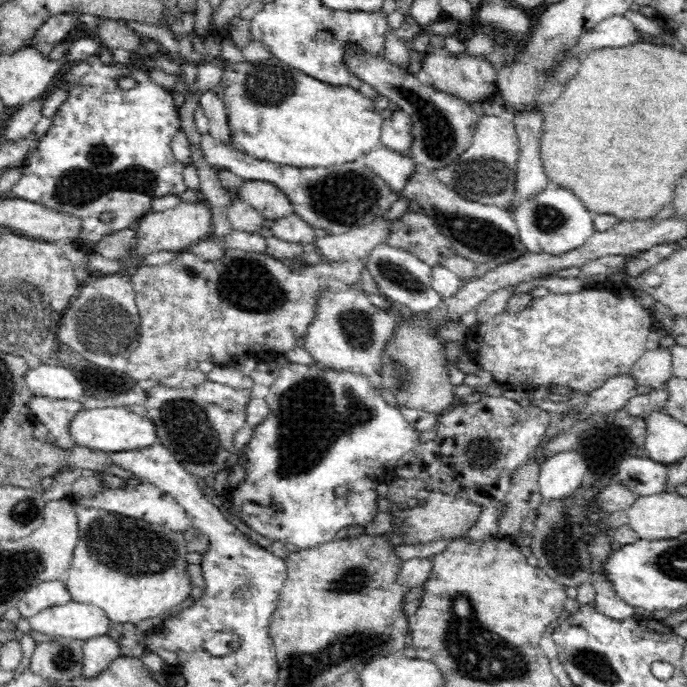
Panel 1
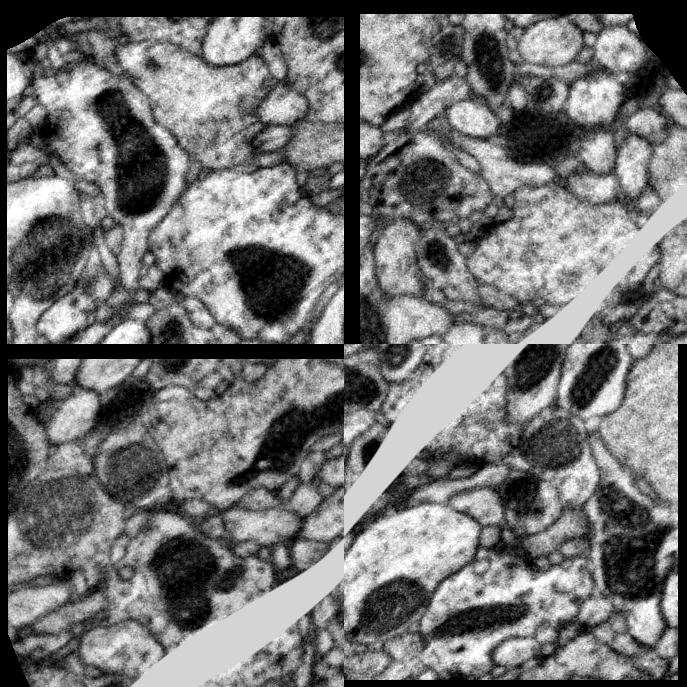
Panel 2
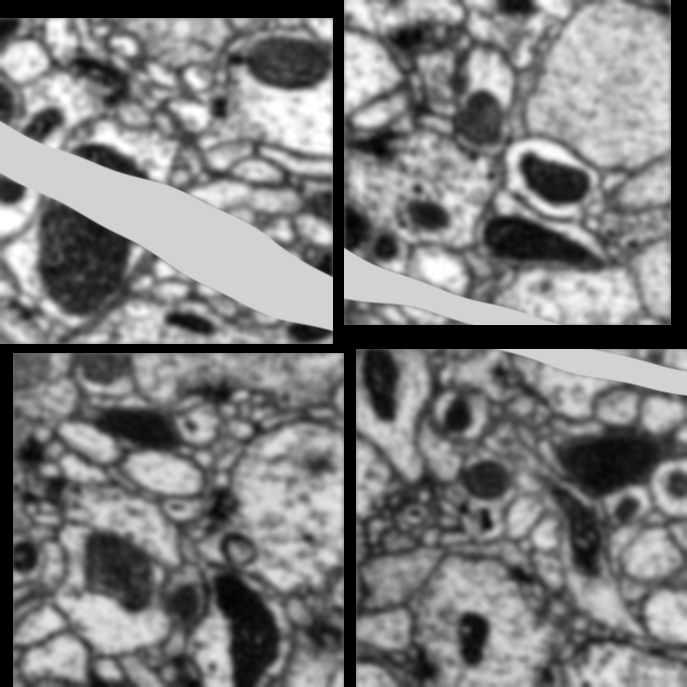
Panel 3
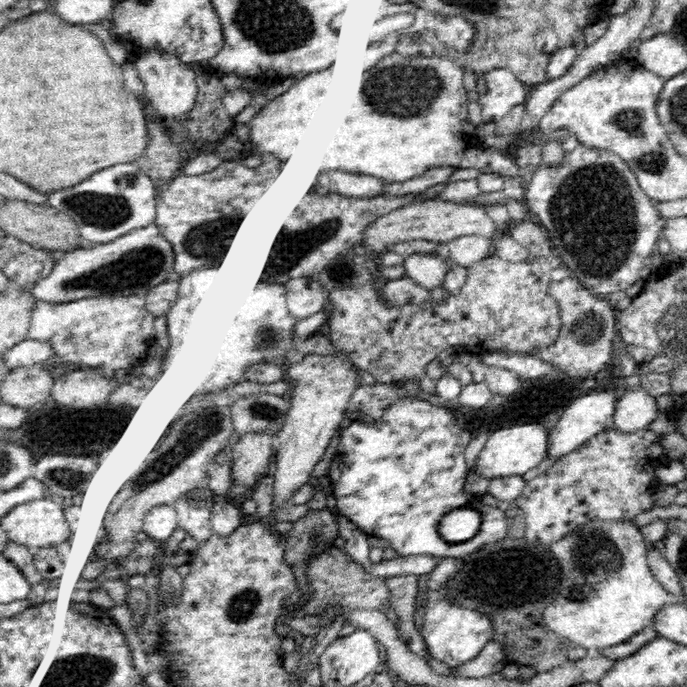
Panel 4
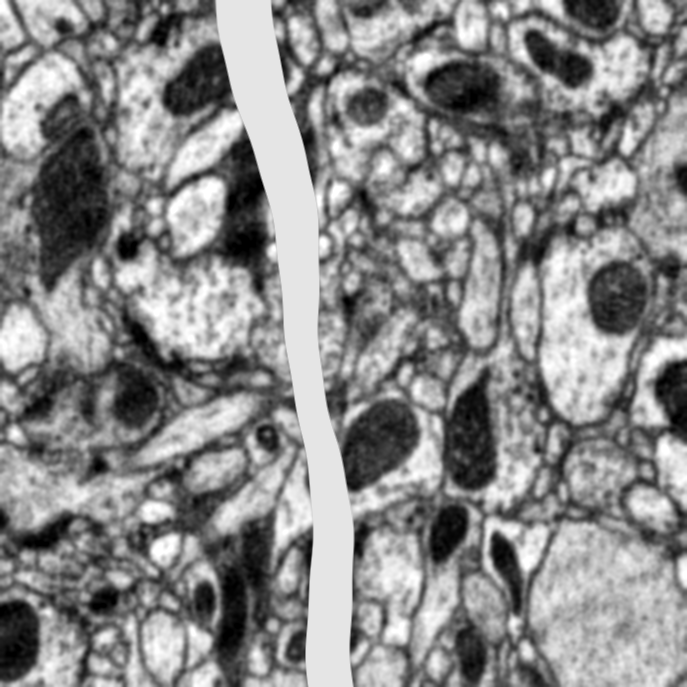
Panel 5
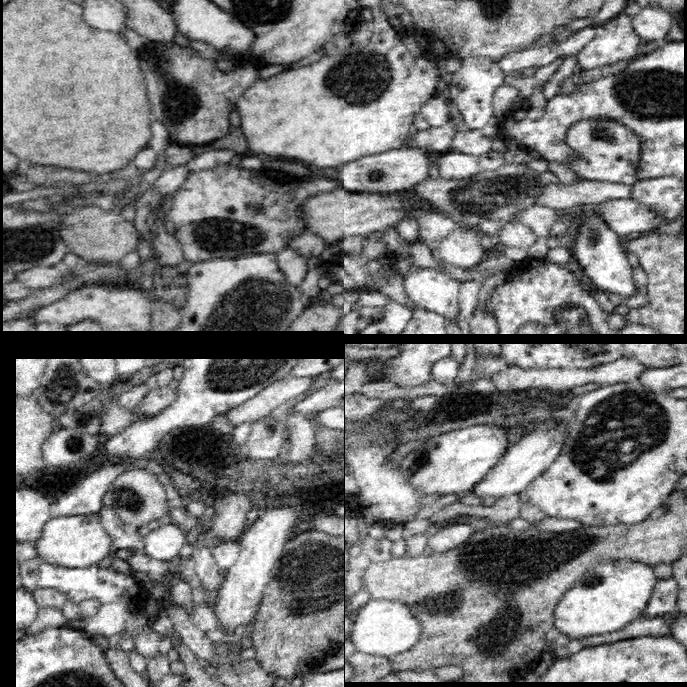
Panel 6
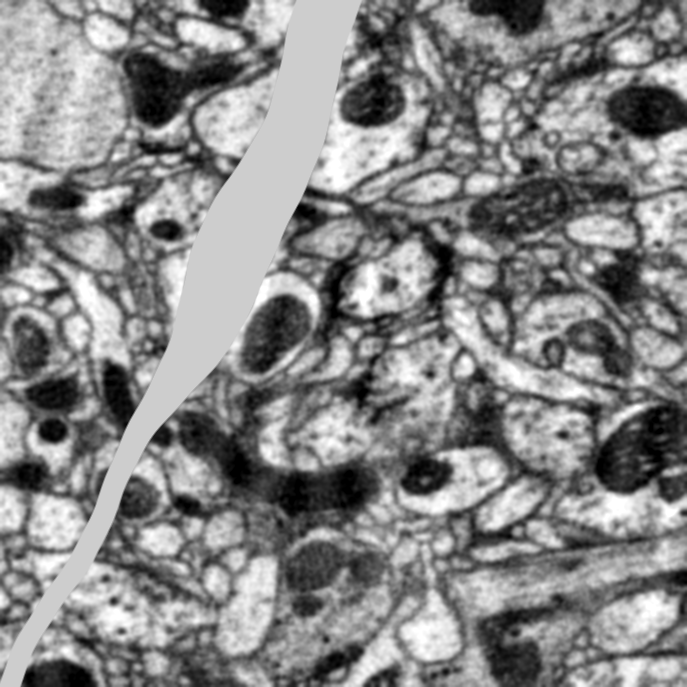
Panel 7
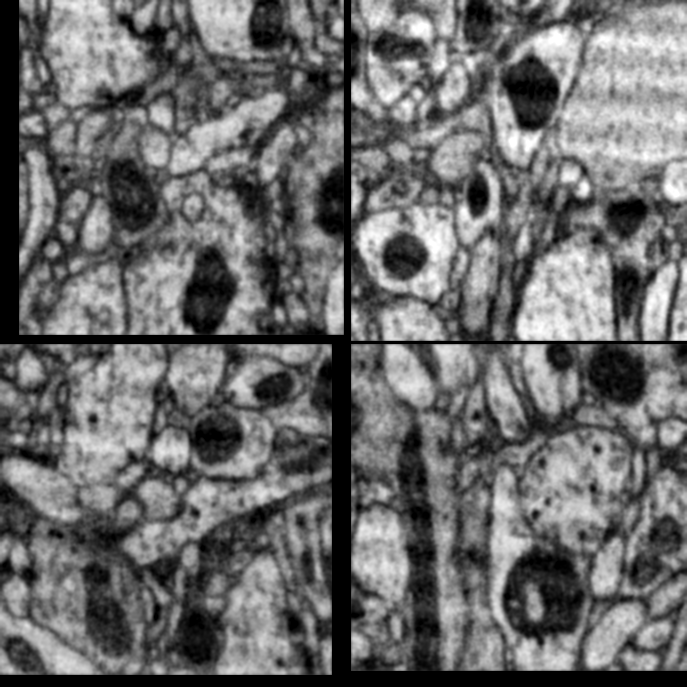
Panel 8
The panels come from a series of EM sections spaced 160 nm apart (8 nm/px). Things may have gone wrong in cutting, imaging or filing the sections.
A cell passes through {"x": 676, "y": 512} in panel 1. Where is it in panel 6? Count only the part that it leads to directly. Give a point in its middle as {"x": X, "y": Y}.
{"x": 68, "y": 542}

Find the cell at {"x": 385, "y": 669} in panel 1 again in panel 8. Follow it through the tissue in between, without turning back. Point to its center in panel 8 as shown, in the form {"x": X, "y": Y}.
{"x": 411, "y": 382}

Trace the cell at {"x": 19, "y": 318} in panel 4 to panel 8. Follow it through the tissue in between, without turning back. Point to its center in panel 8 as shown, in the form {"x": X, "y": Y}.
{"x": 378, "y": 7}

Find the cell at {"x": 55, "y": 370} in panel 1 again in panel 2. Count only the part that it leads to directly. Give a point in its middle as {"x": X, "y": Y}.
{"x": 74, "y": 418}

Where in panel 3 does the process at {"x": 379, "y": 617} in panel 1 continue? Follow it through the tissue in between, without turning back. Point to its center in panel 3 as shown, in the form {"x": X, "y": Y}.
{"x": 305, "y": 682}

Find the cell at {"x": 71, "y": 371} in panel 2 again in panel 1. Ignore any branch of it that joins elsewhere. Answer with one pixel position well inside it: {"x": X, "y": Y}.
{"x": 242, "y": 581}

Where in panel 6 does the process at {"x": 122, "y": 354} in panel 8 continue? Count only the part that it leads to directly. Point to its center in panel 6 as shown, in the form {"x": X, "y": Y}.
{"x": 123, "y": 599}

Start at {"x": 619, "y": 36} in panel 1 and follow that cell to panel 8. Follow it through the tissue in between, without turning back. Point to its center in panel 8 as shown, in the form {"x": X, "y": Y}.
{"x": 657, "y": 295}

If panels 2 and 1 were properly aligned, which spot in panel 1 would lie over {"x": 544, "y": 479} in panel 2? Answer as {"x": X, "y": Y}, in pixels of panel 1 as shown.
{"x": 466, "y": 141}

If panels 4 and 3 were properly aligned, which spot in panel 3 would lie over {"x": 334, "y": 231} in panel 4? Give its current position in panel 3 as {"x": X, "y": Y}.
{"x": 360, "y": 180}

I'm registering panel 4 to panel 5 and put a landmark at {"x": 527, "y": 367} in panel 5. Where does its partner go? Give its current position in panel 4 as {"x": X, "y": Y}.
{"x": 323, "y": 190}

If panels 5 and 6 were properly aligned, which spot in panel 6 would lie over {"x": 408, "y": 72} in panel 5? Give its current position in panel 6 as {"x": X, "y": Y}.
{"x": 606, "y": 281}

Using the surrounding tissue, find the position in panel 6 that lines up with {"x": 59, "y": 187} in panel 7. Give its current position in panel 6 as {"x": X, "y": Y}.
{"x": 84, "y": 184}

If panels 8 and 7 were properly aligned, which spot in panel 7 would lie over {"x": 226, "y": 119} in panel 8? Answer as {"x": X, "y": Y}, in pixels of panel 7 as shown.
{"x": 456, "y": 126}

